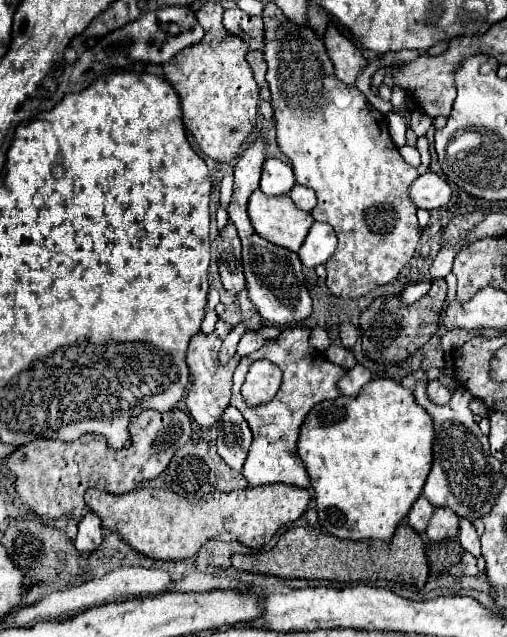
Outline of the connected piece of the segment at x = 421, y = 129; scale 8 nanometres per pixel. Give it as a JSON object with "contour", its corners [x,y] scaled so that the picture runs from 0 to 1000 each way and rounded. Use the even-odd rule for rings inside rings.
{"contour":[[[819,173],[819,176],[811,179],[807,201],[811,201],[822,214],[838,214],[838,207],[850,201],[850,195],[854,195],[854,185],[842,185],[842,179],[838,179],[838,176]]]}

